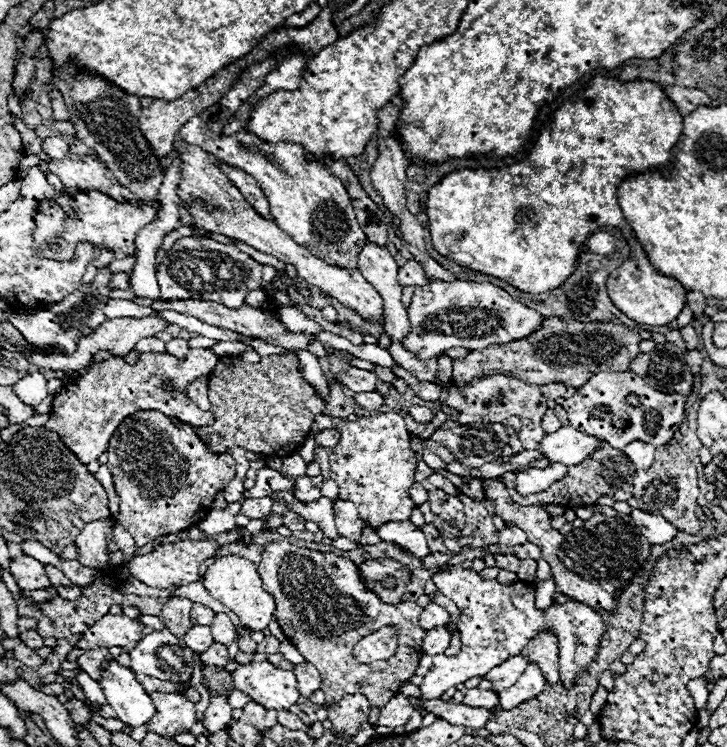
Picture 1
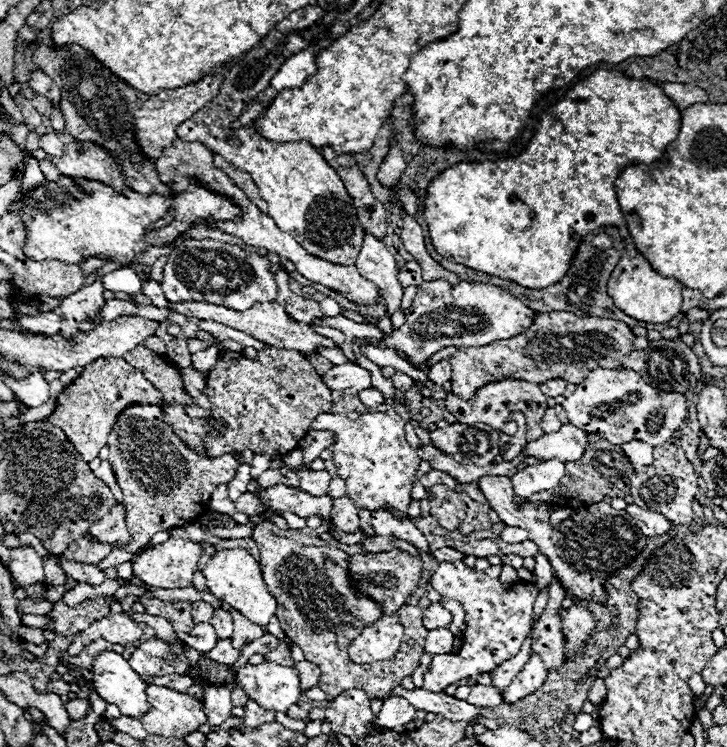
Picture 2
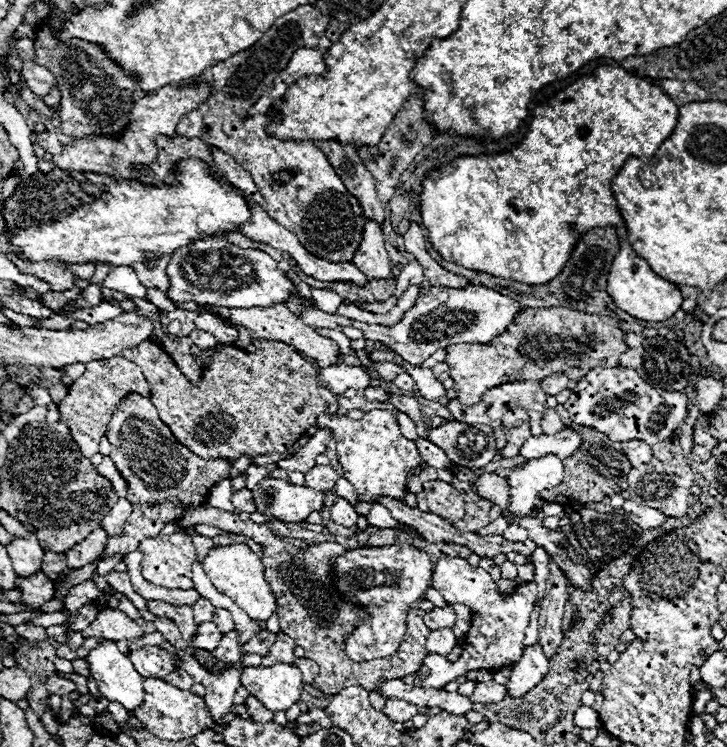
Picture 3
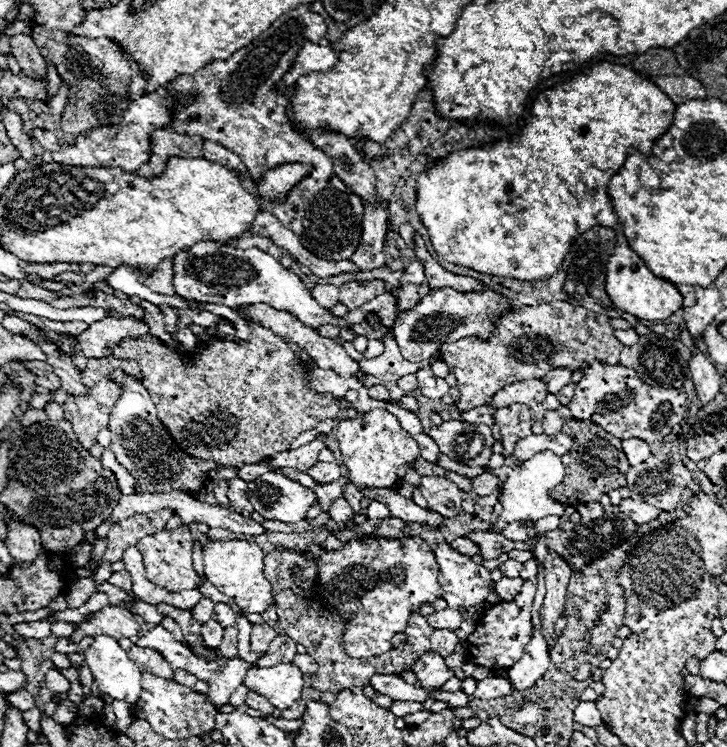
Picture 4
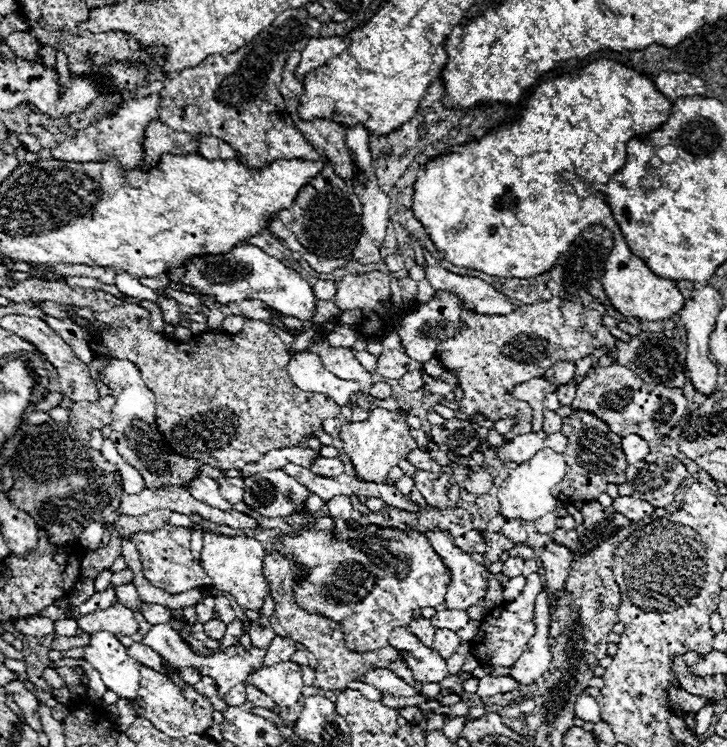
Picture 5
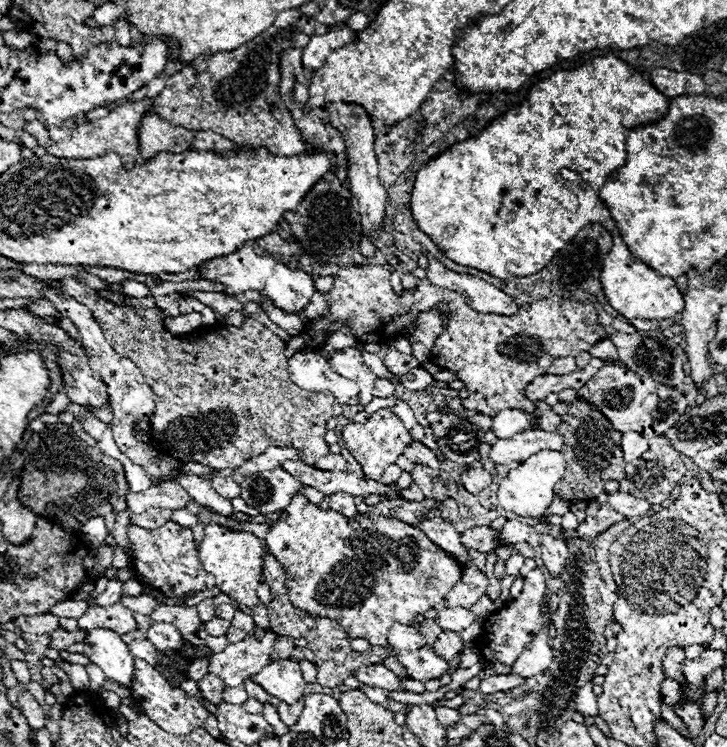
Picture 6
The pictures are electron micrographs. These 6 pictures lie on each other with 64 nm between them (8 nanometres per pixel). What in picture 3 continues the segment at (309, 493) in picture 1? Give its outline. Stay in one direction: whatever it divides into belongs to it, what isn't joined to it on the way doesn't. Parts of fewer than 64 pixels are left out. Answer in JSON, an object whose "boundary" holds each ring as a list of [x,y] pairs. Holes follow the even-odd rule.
{"boundary":[[[314,466],[312,470],[304,472],[304,486],[306,488],[312,488],[316,492],[326,492],[334,486],[338,474],[336,470],[332,470],[330,466]]]}

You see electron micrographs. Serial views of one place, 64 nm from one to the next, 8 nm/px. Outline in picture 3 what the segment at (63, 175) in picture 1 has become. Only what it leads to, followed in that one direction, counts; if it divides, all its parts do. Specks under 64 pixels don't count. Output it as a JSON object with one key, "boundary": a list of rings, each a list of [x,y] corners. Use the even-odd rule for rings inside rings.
{"boundary":[[[192,84],[188,88],[180,86],[164,86],[158,92],[148,94],[146,98],[138,98],[132,112],[128,128],[120,138],[104,138],[104,136],[86,136],[84,140],[76,138],[72,144],[66,144],[62,154],[52,156],[52,162],[60,170],[72,170],[72,172],[94,172],[94,174],[108,174],[116,180],[130,178],[130,170],[134,164],[150,164],[158,156],[156,138],[168,136],[172,138],[176,134],[176,126],[182,120],[184,114],[198,108],[208,96],[212,94],[212,88],[208,84]]]}

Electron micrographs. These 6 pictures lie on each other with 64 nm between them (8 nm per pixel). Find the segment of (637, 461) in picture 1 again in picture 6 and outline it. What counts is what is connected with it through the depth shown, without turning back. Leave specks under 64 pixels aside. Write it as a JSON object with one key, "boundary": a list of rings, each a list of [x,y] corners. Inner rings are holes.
{"boundary":[[[628,432],[622,436],[622,450],[624,450],[624,460],[632,462],[648,450],[648,440],[638,432]]]}

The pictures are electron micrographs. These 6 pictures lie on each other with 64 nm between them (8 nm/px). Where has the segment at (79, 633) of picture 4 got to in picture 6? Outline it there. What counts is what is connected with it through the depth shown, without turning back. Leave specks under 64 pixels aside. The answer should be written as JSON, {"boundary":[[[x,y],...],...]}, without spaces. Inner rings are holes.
{"boundary":[[[120,602],[108,608],[100,608],[100,606],[92,606],[88,608],[80,618],[78,618],[78,628],[84,632],[90,632],[94,628],[106,628],[112,630],[116,634],[130,634],[138,628],[132,610],[128,610],[126,606],[122,606]]]}

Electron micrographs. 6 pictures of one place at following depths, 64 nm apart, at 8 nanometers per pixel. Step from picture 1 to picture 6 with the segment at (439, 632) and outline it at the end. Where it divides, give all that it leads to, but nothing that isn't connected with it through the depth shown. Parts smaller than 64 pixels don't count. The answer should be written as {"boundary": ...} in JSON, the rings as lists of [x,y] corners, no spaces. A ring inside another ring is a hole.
{"boundary":[[[444,630],[444,632],[436,638],[436,642],[434,642],[432,648],[434,648],[434,652],[436,652],[438,656],[442,656],[444,660],[450,660],[452,656],[460,654],[460,650],[464,648],[464,642],[462,642],[462,638],[460,638],[458,632]]]}

